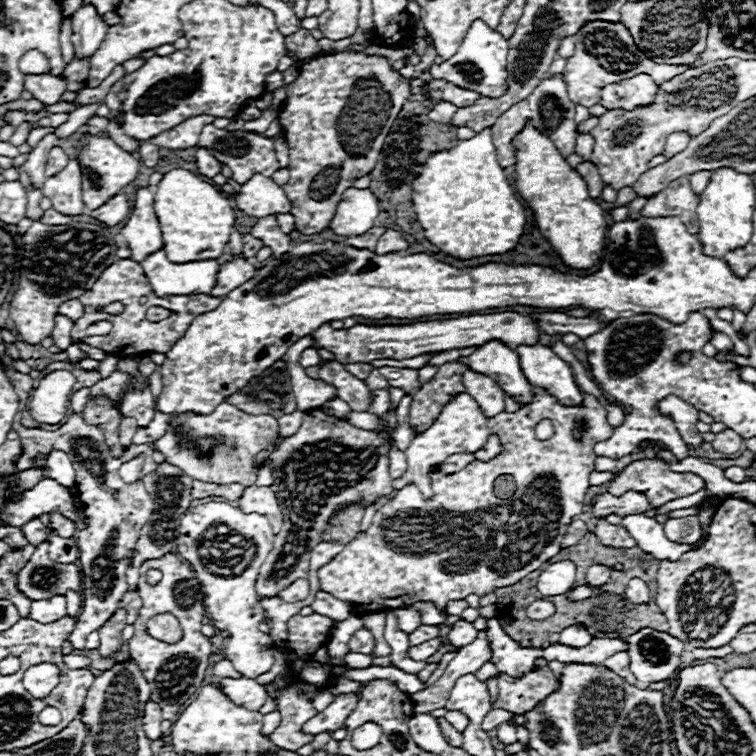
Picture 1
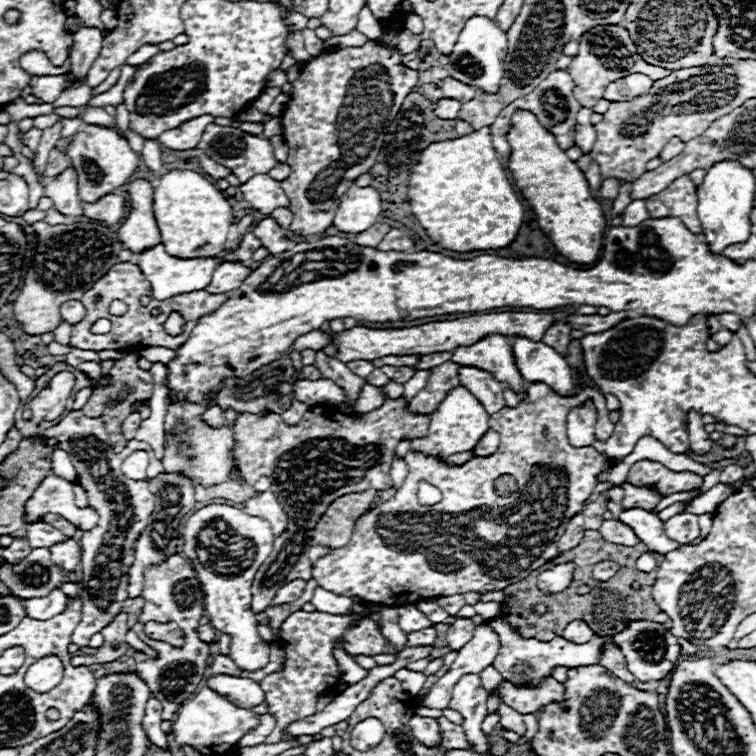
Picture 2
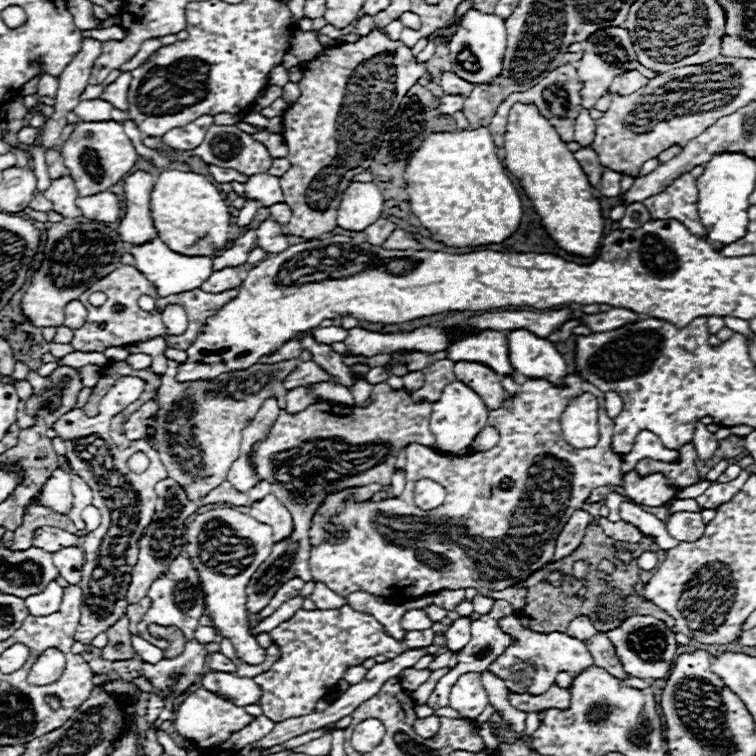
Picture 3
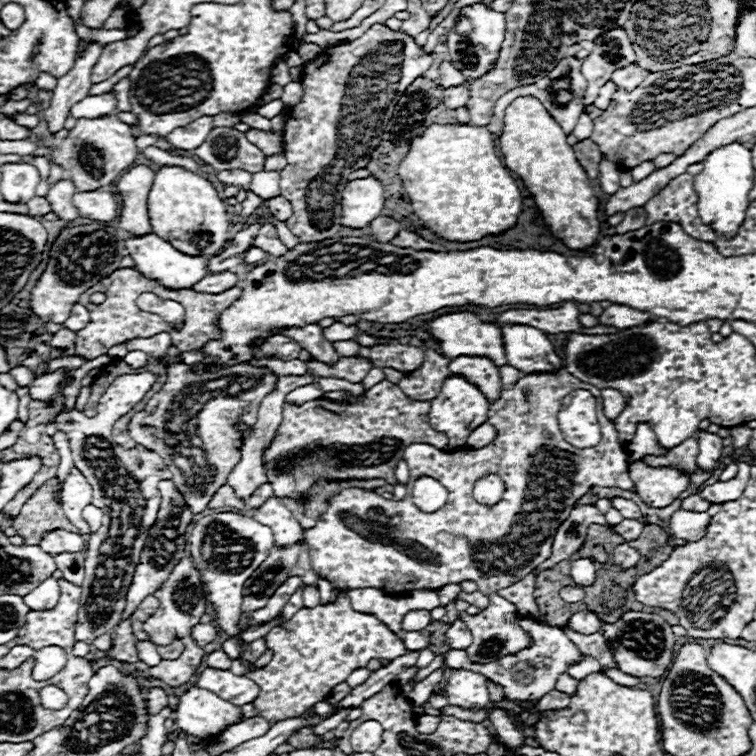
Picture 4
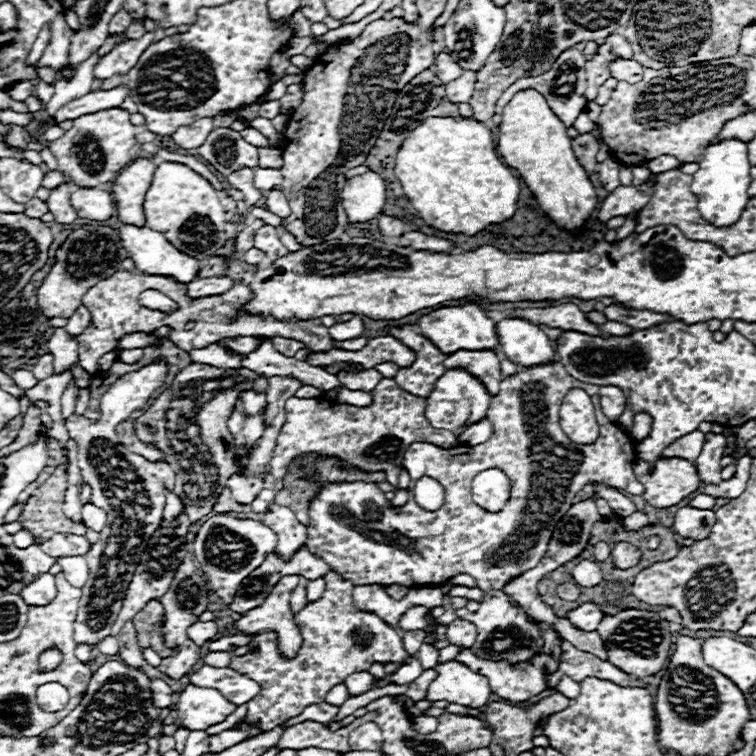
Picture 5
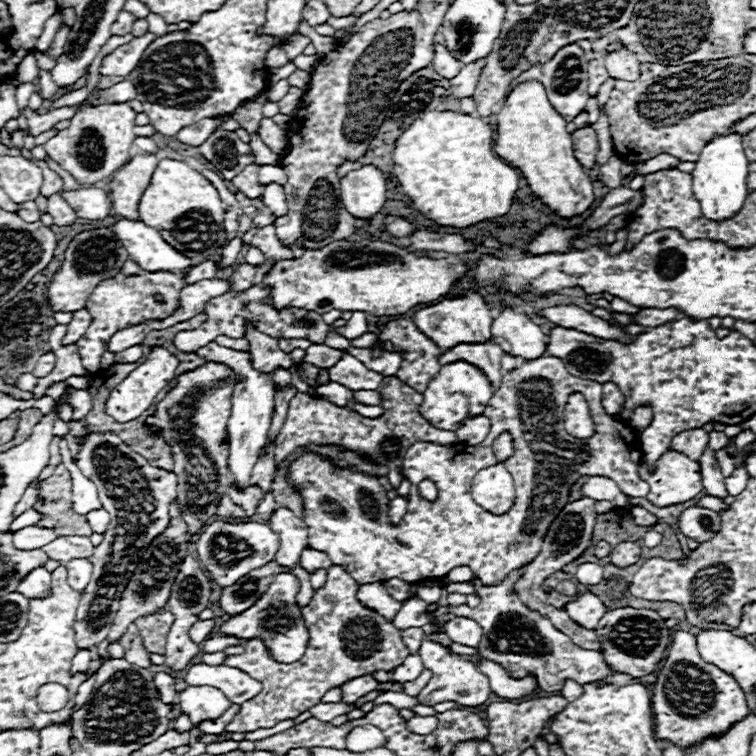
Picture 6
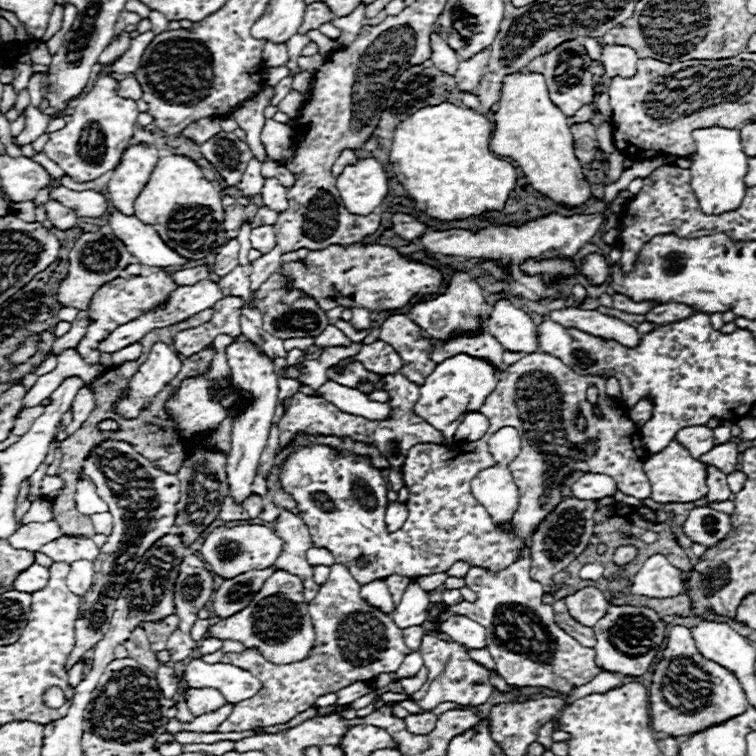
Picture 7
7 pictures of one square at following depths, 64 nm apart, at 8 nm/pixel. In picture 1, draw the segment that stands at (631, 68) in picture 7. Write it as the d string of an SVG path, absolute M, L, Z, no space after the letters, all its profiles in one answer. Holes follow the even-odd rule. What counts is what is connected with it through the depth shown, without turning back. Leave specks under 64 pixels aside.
M640 74L602 88L600 104L606 110L614 110L614 108L634 110L638 106L652 104L656 94L658 94L658 86L652 82L652 78L646 74Z

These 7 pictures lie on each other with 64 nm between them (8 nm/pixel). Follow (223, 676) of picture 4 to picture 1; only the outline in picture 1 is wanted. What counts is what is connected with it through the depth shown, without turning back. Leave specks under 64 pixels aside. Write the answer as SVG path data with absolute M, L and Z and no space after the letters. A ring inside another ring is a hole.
M220 678L218 686L230 696L230 700L234 700L234 704L242 704L250 710L260 710L268 698L266 688L250 678Z

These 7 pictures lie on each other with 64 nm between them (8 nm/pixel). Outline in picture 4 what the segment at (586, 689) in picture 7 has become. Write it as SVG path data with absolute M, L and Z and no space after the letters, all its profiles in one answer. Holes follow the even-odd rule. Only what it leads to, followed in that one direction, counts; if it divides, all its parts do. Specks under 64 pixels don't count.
M562 674L562 676L558 676L558 682L556 682L556 690L560 690L560 692L566 692L566 694L574 694L574 690L576 690L576 680L572 678L572 676L568 676L568 674Z

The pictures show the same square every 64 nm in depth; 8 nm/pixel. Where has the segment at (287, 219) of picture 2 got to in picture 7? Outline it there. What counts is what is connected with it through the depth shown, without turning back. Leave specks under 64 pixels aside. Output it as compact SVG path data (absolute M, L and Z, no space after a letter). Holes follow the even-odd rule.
M270 178L270 180L264 180L264 188L262 188L262 200L264 200L264 206L268 206L270 210L274 212L284 212L288 208L288 200L286 200L286 188Z

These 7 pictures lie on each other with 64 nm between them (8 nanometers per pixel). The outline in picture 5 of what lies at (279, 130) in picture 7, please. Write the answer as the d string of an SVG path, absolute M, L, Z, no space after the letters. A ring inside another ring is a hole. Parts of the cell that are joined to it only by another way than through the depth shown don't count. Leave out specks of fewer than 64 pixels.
M258 116L258 118L254 118L254 120L250 120L248 122L248 126L252 126L252 128L256 128L258 132L262 132L266 138L270 138L270 140L278 140L278 142L282 142L282 136L274 130L274 126L272 126L272 122L268 120L268 118L262 118L262 116Z

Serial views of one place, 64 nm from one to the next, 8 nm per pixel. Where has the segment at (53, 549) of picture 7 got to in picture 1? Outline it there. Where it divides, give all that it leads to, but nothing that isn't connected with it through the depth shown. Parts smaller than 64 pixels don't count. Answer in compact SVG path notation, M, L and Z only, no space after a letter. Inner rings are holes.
M32 518L30 522L26 522L26 524L20 526L20 528L22 528L26 540L28 540L32 546L38 546L40 542L44 542L44 540L52 534L50 530L46 530L46 528L42 526L42 522L40 522L38 518Z

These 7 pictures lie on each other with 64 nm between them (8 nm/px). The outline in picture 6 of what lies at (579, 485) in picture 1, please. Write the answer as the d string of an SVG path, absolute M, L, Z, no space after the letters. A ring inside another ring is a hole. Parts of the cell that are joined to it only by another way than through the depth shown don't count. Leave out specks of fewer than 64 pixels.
M542 356L542 360L524 362L520 368L504 374L500 388L490 398L490 404L484 412L486 418L492 422L490 436L482 444L466 446L438 446L432 442L416 442L406 450L404 456L404 476L410 480L410 494L408 494L408 510L402 522L396 526L386 526L388 516L388 498L386 490L380 486L378 478L366 476L360 472L332 472L332 464L324 460L320 454L304 454L290 464L290 480L300 490L304 498L304 522L310 532L310 548L326 552L332 564L342 566L358 584L372 584L372 582L386 582L390 578L400 578L408 584L420 584L428 578L444 578L456 566L468 566L482 584L500 584L512 570L530 564L538 552L542 550L542 540L552 524L552 520L560 514L560 510L568 504L570 488L578 482L580 476L606 476L618 484L618 488L632 498L644 498L648 494L648 484L638 476L640 464L640 448L638 448L638 434L622 420L608 416L602 408L602 384L594 384L590 380L576 378L566 372L562 360L554 356ZM580 392L584 394L586 402L590 404L592 420L596 424L596 434L590 440L578 440L570 436L562 428L562 412L570 394ZM502 432L510 432L512 440L516 442L514 456L506 458L506 470L512 474L516 484L516 504L502 514L490 516L474 502L470 494L470 482L474 474L482 468L498 464L492 442ZM430 478L438 486L438 502L424 504L418 496L418 484Z

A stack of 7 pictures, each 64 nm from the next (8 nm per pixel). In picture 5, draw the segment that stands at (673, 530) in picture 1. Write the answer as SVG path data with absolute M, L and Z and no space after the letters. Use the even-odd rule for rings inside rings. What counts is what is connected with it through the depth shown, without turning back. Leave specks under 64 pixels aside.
M680 508L674 516L672 530L680 534L682 538L702 540L710 534L710 526L714 524L714 512L712 510L696 510L696 508Z

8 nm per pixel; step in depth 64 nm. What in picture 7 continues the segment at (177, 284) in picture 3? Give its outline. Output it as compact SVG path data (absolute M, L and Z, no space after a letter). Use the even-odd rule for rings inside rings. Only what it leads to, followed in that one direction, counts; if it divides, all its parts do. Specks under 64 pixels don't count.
M114 210L110 214L112 232L126 244L126 250L140 260L140 264L150 268L168 268L168 266L184 266L188 260L178 256L178 252L170 250L164 240L158 236L154 226L140 222L136 216L124 216Z

